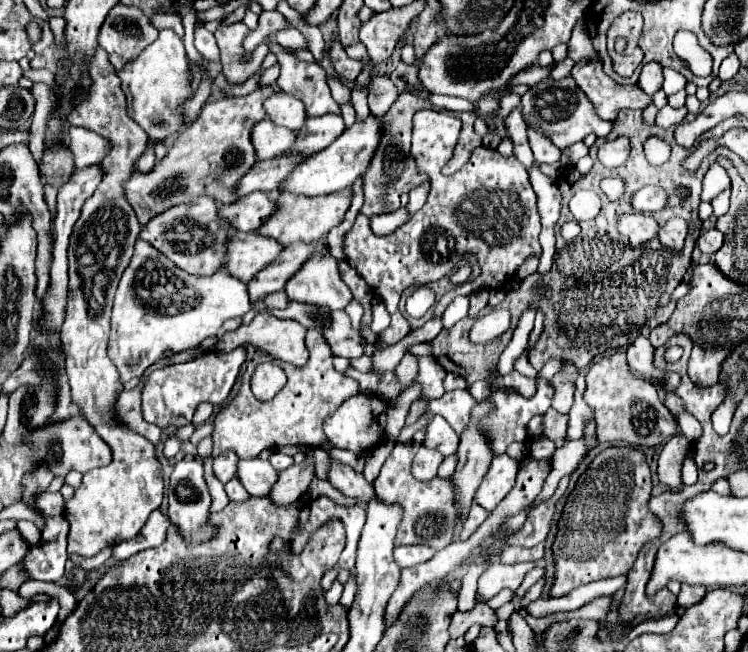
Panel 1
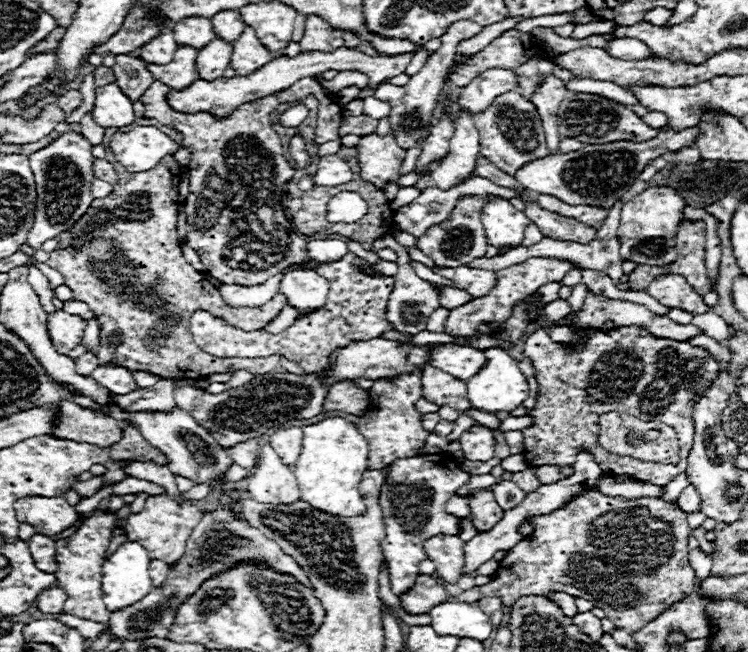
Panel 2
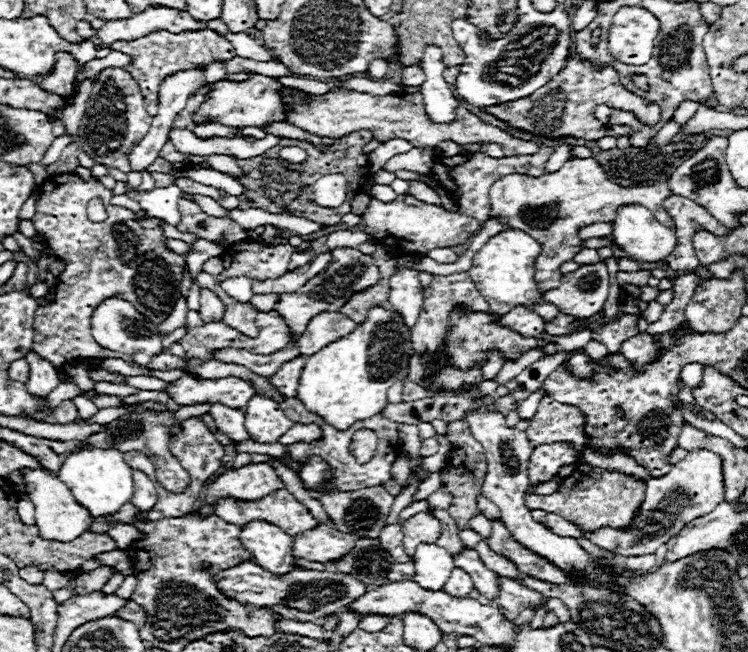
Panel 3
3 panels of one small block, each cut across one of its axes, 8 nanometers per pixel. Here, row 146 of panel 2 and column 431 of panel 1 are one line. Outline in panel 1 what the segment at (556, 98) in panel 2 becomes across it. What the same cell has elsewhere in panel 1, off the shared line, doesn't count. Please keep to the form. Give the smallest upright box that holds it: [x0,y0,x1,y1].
[394,546,434,568]

